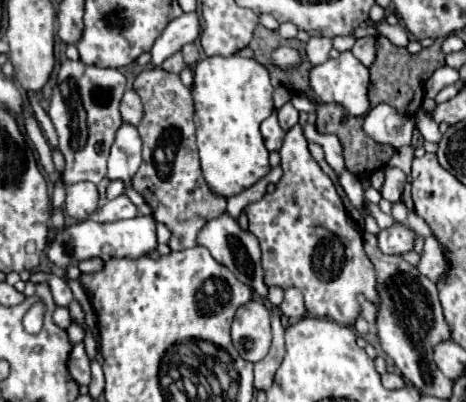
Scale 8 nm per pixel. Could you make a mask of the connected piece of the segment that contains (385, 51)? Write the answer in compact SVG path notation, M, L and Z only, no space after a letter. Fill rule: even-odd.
M378 37L376 39L376 59L368 69L370 71L370 89L368 89L370 105L374 107L378 103L390 103L402 115L414 115L422 105L422 85L424 85L424 81L438 67L444 65L444 53L442 53L440 45L442 45L442 39L436 39L432 43L432 47L422 49L422 53L418 53L418 55L410 55L404 47L392 45L386 37ZM404 71L408 71L408 73L404 75Z

